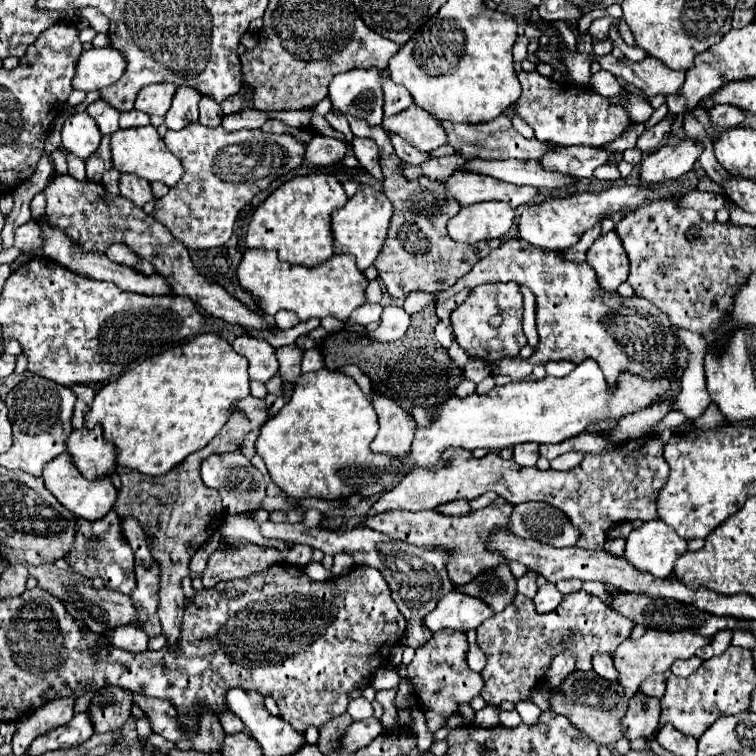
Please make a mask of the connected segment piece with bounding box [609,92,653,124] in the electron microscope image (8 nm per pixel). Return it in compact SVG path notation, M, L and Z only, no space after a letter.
M625 92L623 96L609 98L609 104L621 104L621 108L625 108L625 112L629 112L629 120L633 124L645 122L653 114L653 106L649 104L649 100L643 96L635 96L631 92Z

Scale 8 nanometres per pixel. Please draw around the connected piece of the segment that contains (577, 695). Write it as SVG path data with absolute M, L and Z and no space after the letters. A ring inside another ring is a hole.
M573 670L561 682L561 686L551 690L549 704L555 714L567 716L575 728L585 732L599 746L613 746L623 736L619 728L619 720L627 710L627 698L623 694L623 688L617 682L611 684L609 680L597 676L593 670L587 670L587 672ZM611 686L613 686L613 692L611 692Z

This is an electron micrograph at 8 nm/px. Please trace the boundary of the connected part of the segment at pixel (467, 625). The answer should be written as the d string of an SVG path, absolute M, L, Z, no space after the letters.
M451 590L447 596L443 596L437 602L437 608L429 612L429 616L425 616L423 624L431 632L445 630L445 628L467 632L471 628L481 626L481 622L491 616L493 612L479 598L465 596L465 594Z

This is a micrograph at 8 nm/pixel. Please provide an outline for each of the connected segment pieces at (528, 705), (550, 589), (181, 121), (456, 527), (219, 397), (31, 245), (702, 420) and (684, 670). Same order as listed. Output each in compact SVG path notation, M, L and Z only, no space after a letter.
M525 700L525 702L517 702L515 704L515 710L519 712L519 716L523 718L525 724L535 724L539 714L541 714L541 708L537 704L533 704L531 700Z
M547 582L545 586L541 586L541 588L537 590L537 594L535 594L535 598L533 598L535 610L537 610L539 614L547 614L547 612L551 612L551 610L555 610L555 608L559 606L561 598L563 598L563 596L557 592L557 588L555 588L551 582Z
M179 86L175 96L173 96L173 104L169 108L169 112L165 114L165 124L169 130L181 130L187 124L197 122L199 112L197 112L197 104L199 104L201 94L195 88L189 86Z
M497 498L491 506L483 508L483 510L475 510L467 516L459 516L459 518L451 518L451 516L443 516L437 514L435 510L421 510L421 512L381 512L381 516L363 516L361 524L385 532L397 540L409 542L409 544L417 544L421 548L431 548L431 546L445 546L451 550L451 558L447 564L449 576L453 580L453 584L465 584L469 582L477 572L487 570L497 566L499 562L505 562L503 556L489 552L483 542L487 540L487 536L495 530L495 528L507 528L507 518L511 514L511 504L507 500Z
M199 334L197 338L193 338L193 340L187 342L187 344L175 346L175 348L171 348L171 350L165 350L165 352L160 352L157 356L152 356L142 361L137 368L133 368L133 370L121 374L117 380L113 380L113 382L109 382L107 386L103 386L103 388L95 394L95 400L93 400L93 404L91 404L91 410L89 410L89 414L85 416L85 426L87 426L87 428L93 428L97 422L103 426L103 436L105 436L105 440L109 440L109 442L117 448L117 464L127 466L127 468L131 468L131 470L137 470L137 472L141 472L141 474L161 476L161 474L169 472L173 466L181 464L191 452L201 450L201 448L225 426L225 422L229 420L233 408L235 408L237 402L243 400L245 396L249 396L249 374L247 374L247 360L245 360L245 356L237 354L237 352L231 348L231 344L229 344L227 340L223 340L220 336L215 336L215 334Z
M29 220L27 224L19 226L15 230L15 244L21 252L39 252L41 250L41 230L35 220Z
M711 404L707 408L707 412L703 416L699 416L695 422L697 428L715 428L715 426L721 426L721 424L727 424L727 420L721 416L721 412L717 412L719 408L715 404Z
M693 656L693 658L689 658L689 660L677 660L677 664L673 664L673 668L671 668L671 672L675 674L675 676L681 676L681 678L687 678L689 674L693 674L699 666L701 666L701 658L697 658L697 656Z

